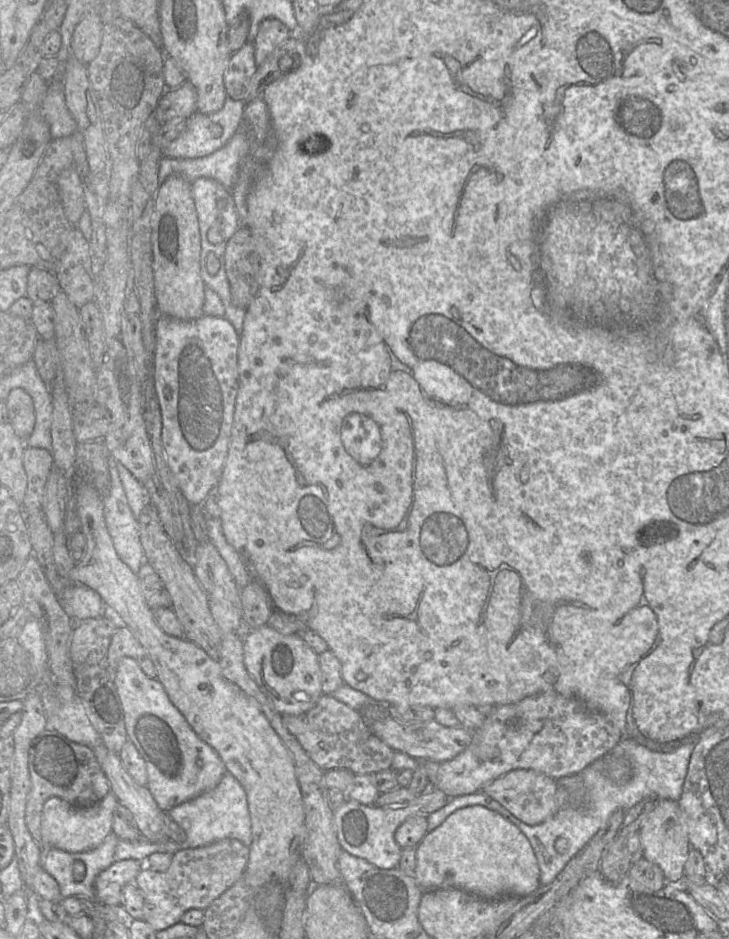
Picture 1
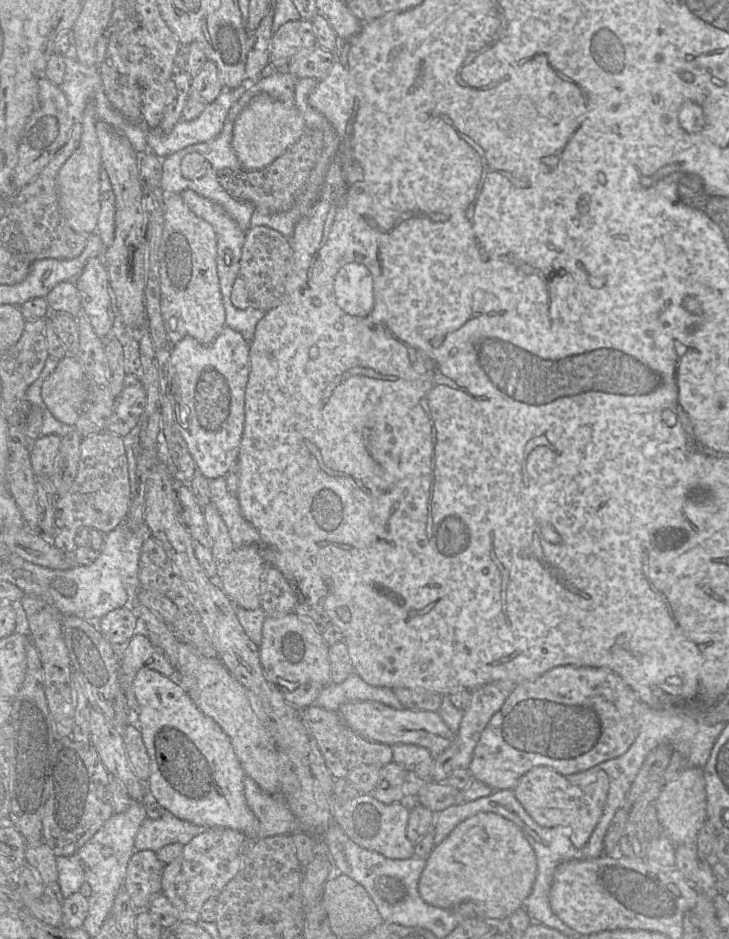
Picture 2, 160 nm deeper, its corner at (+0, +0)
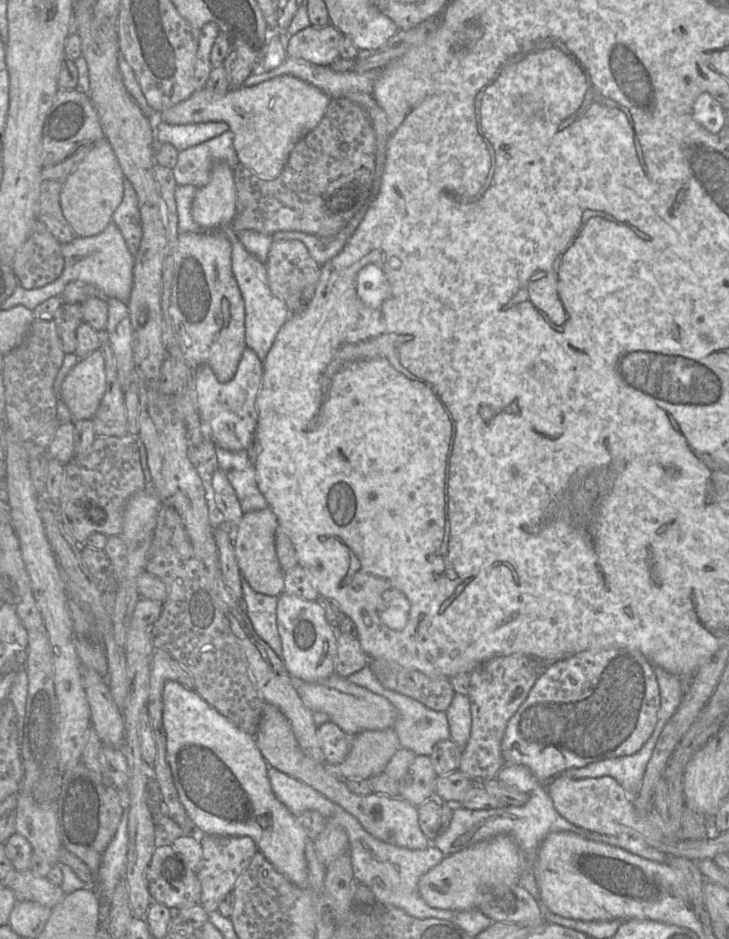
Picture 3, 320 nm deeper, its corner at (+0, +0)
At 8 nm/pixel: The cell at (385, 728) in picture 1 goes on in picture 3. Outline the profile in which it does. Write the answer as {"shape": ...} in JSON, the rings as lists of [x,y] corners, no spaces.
{"shape":[[[335,673],[318,682],[293,679],[293,685],[307,708],[312,712],[326,713],[330,721],[335,723],[342,731],[351,735],[369,730],[393,728],[399,717],[397,709],[386,698]]]}

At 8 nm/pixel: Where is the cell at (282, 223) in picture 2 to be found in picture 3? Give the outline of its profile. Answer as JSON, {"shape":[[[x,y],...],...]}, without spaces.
{"shape":[[[354,217],[338,234],[332,237],[320,237],[298,231],[279,231],[272,234],[271,238],[273,241],[298,240],[302,242],[310,256],[322,266],[341,252],[358,222]]]}

